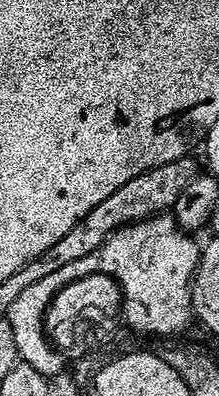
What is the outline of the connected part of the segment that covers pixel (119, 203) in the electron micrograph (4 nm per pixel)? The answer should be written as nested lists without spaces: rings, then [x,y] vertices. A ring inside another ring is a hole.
[[[188,155],[174,160],[173,163],[155,165],[148,173],[129,179],[129,182],[123,184],[117,191],[113,191],[107,202],[97,203],[93,211],[86,213],[66,235],[61,235],[61,239],[53,243],[53,247],[49,247],[49,251],[42,253],[35,261],[35,270],[39,272],[39,279],[45,279],[45,275],[57,271],[57,267],[65,267],[65,263],[73,263],[73,259],[81,259],[85,255],[94,253],[103,245],[108,235],[120,229],[122,225],[143,221],[147,217],[154,217],[170,210],[179,193],[183,191],[183,187],[197,173],[193,157]]]

